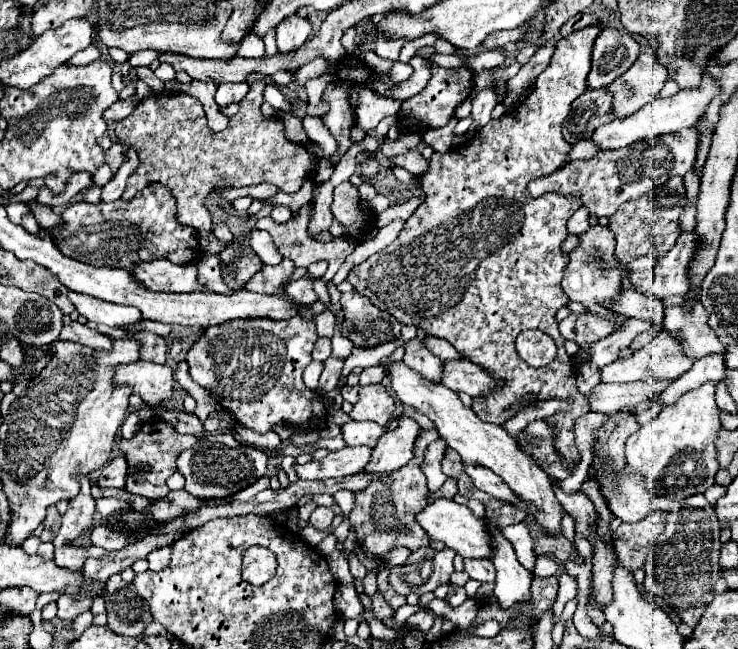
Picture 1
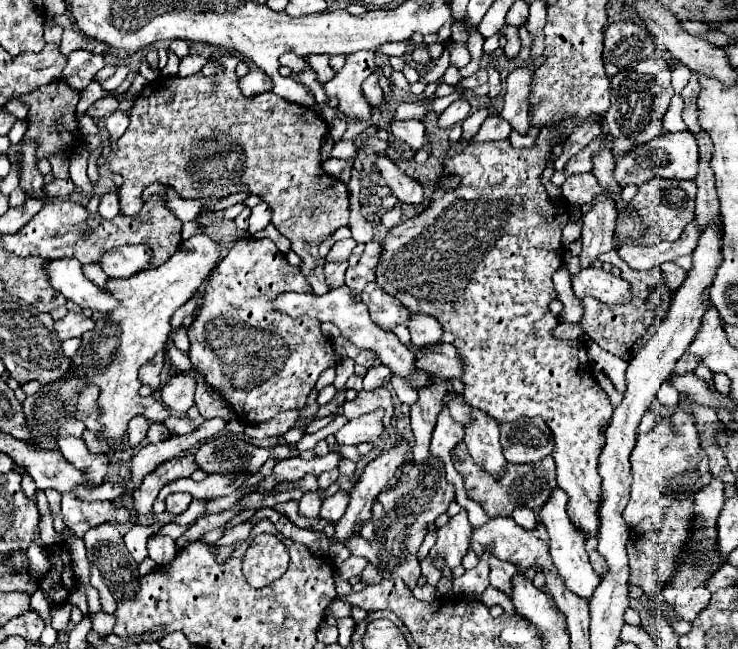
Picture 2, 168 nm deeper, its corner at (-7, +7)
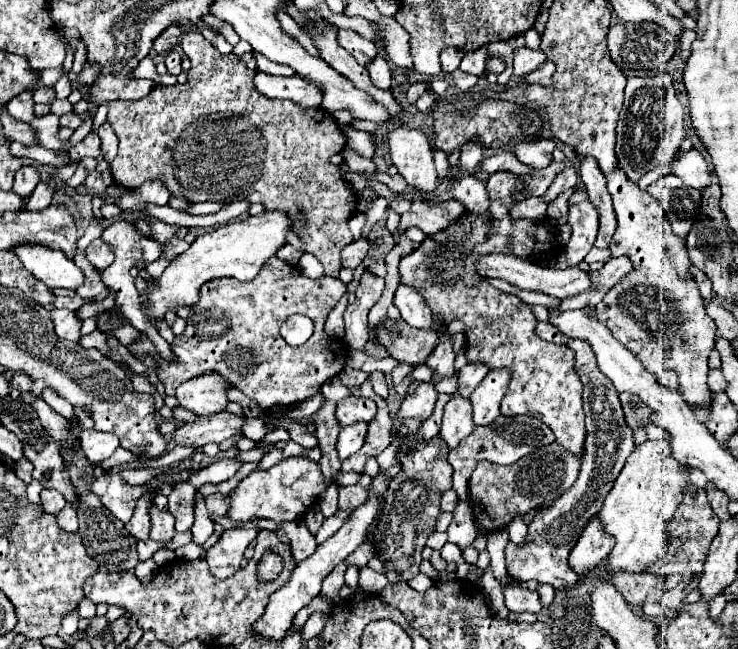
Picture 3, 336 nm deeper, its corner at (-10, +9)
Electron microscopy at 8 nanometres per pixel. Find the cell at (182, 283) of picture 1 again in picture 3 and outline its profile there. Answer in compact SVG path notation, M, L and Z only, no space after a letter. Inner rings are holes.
M95 239L87 247L87 259L95 269L107 269L113 263L113 249L103 239Z

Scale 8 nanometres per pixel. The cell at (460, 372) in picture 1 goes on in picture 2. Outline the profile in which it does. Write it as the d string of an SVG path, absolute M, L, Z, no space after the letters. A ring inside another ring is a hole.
M412 343L408 345L416 355L416 365L432 375L438 375L446 381L462 379L464 375L464 361L458 355L456 347L450 343L438 343L438 347L416 349Z

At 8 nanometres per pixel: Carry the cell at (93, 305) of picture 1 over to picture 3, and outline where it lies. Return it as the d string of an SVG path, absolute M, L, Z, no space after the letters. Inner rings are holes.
M15 245L11 251L19 257L25 269L47 287L65 287L75 291L85 281L81 269L77 269L75 263L57 249L47 249L41 245Z

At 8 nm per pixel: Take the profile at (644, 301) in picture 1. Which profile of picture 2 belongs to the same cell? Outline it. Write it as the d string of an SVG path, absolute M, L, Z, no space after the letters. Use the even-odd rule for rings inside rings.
M596 267L582 269L578 275L574 275L572 289L578 299L594 297L608 305L632 301L632 289L626 279L614 277L612 273L606 273L604 269L596 269Z

